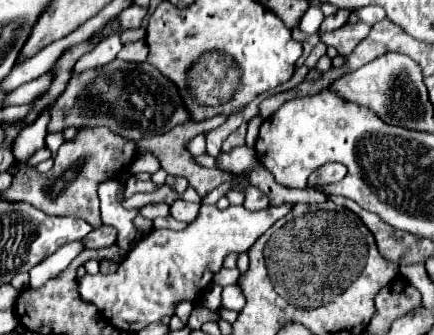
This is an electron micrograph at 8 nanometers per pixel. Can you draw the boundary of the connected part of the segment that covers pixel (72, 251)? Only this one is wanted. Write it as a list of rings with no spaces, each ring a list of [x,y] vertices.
[[[73,241],[63,245],[57,253],[53,253],[51,257],[47,257],[45,261],[41,261],[39,265],[35,265],[29,275],[31,275],[31,289],[39,289],[43,283],[47,283],[49,279],[55,279],[55,275],[59,275],[61,271],[65,271],[69,267],[69,263],[81,253],[81,243]]]

